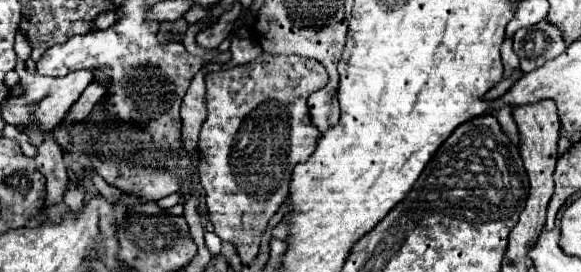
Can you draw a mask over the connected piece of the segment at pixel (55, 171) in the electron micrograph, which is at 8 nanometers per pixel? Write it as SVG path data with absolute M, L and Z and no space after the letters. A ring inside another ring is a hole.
M43 132L43 142L37 146L35 154L37 170L47 178L47 202L45 204L57 204L63 200L63 190L69 184L67 168L63 162L63 152L57 140L53 138L53 132Z

